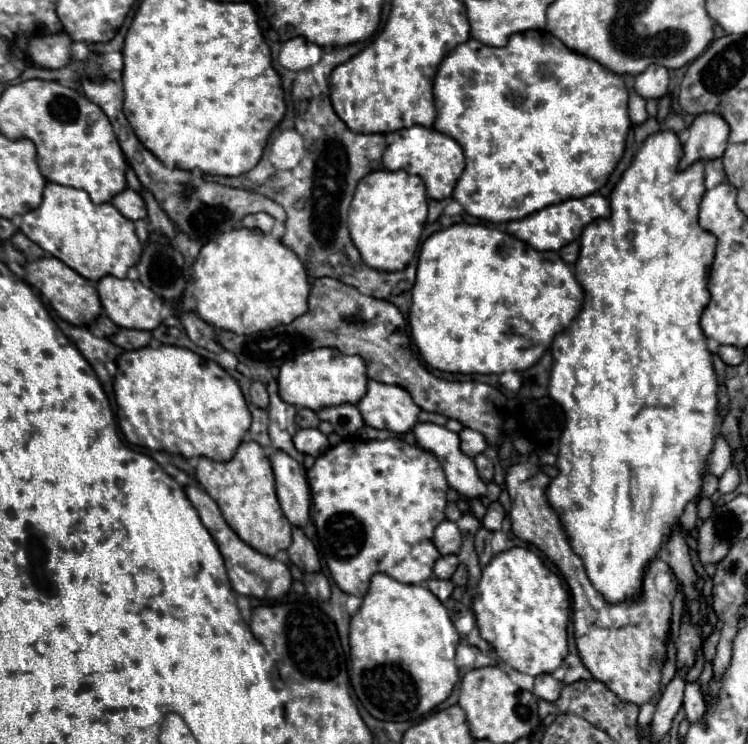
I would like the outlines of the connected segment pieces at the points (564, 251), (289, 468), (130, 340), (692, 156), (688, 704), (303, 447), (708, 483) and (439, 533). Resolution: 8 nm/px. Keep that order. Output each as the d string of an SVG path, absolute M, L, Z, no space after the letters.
M572 241L572 243L568 243L566 247L560 249L560 257L562 257L568 265L574 265L574 263L576 263L578 253L580 253L580 243L578 243L578 241Z
M276 451L270 461L276 477L280 507L294 527L304 529L310 521L310 489L302 467L282 451Z
M120 329L116 335L108 337L114 345L122 347L124 351L134 351L150 345L152 333L150 331L136 331L136 329Z
M702 113L688 129L688 141L684 143L684 155L678 169L684 171L696 161L712 161L722 157L728 141L728 123L714 113Z
M690 681L686 685L686 695L684 695L684 711L686 711L686 719L690 723L698 721L704 711L706 711L706 703L704 703L704 691L700 689L700 681Z
M298 429L294 437L294 445L300 453L312 457L320 457L320 453L326 453L330 449L326 435L320 433L318 429Z
M706 473L706 475L704 475L702 495L704 495L704 497L710 497L710 495L714 495L714 493L716 493L716 489L718 489L718 477L716 477L716 475L712 475L712 473Z
M442 521L436 531L434 531L434 545L440 551L440 555L452 555L460 551L462 545L462 535L456 523L452 521Z

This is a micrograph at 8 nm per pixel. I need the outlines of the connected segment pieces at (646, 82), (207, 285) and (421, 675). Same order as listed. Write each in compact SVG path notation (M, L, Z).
M650 65L644 73L636 75L636 93L644 99L660 99L668 93L668 69Z
M242 227L218 235L200 249L200 255L192 267L192 295L198 303L196 313L214 329L230 331L236 335L254 335L266 329L274 329L276 325L288 325L296 317L304 315L308 311L310 285L302 261L290 247L286 247L270 233Z
M376 573L364 595L360 611L350 621L350 681L356 697L366 711L380 721L420 721L432 709L448 699L458 683L458 667L454 661L460 635L454 629L446 607L422 585L406 585L386 573Z

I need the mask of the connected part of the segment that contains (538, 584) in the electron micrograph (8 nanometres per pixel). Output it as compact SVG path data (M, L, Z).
M512 547L496 555L482 569L482 577L474 589L472 611L476 615L476 623L478 623L482 639L494 649L496 657L504 665L520 673L526 673L532 677L542 675L542 673L554 673L568 655L568 643L566 643L566 629L568 629L568 619L570 619L568 595L562 589L558 575L552 573L544 565L544 561L526 547Z

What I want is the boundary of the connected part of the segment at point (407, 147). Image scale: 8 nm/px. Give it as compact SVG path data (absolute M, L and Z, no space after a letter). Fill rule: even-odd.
M414 125L410 129L400 129L390 133L390 143L384 151L382 163L390 171L406 171L412 175L420 175L426 183L426 191L430 199L446 199L452 195L456 181L460 179L464 171L464 153L462 147L448 135L436 131L436 129L426 129L420 125Z

